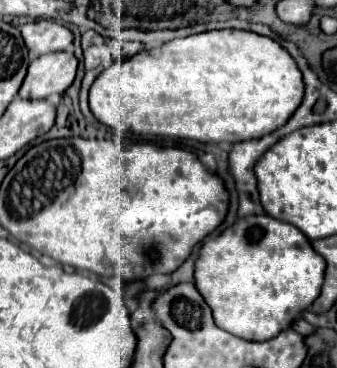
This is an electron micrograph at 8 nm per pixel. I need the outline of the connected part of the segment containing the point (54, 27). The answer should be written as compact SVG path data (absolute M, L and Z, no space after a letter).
M38 20L38 22L28 22L22 26L22 38L28 50L34 56L50 54L50 52L60 52L60 50L70 50L72 48L72 32L56 24L52 20Z

